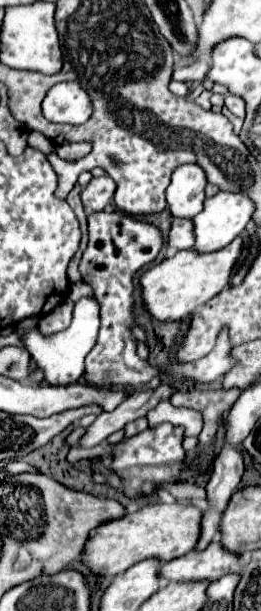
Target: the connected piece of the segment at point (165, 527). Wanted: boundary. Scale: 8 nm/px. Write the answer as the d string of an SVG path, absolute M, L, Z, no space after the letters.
M175 501L171 505L145 505L135 513L127 513L121 519L103 523L93 529L93 535L89 535L85 545L83 563L97 575L113 577L149 557L159 557L161 561L177 559L197 545L201 537L201 515L203 511L193 503Z

